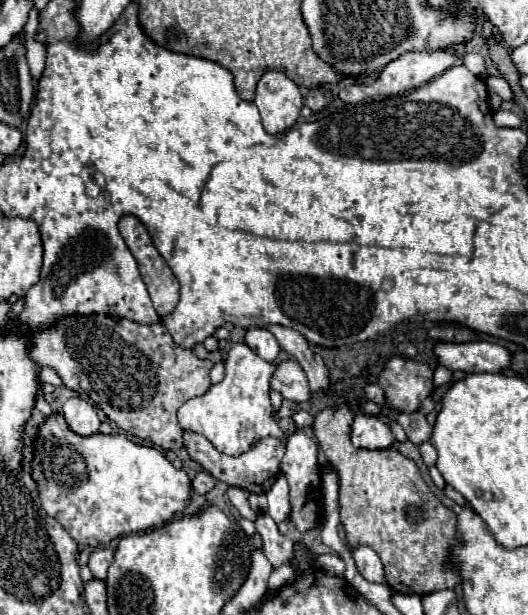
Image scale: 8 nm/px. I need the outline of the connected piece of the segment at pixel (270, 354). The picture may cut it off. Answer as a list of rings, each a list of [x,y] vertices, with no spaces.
[[[250,327],[250,329],[246,329],[244,343],[258,357],[262,357],[264,361],[274,361],[278,357],[278,351],[280,351],[276,337],[268,329],[264,329],[264,327]]]

